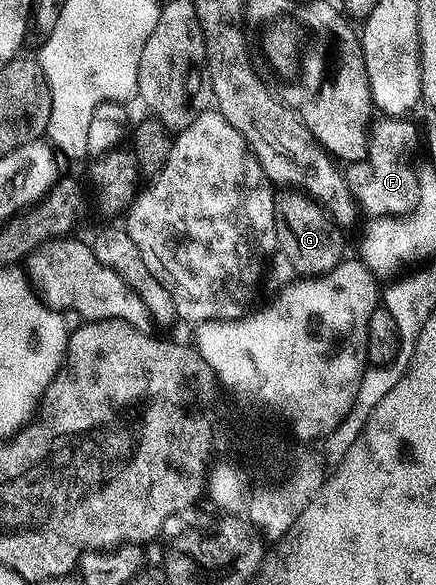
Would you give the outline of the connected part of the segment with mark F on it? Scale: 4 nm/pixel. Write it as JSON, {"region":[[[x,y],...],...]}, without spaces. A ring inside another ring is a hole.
{"region":[[[399,117],[374,120],[369,131],[368,157],[348,166],[347,180],[353,198],[364,212],[369,212],[370,218],[404,217],[417,205],[419,169],[413,166],[413,156],[417,145],[419,149],[419,129],[409,121]]]}

